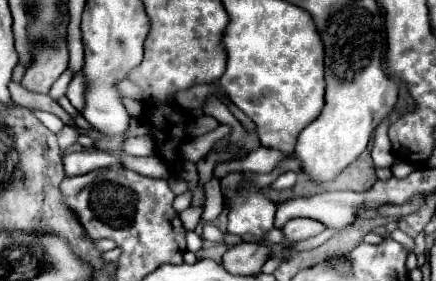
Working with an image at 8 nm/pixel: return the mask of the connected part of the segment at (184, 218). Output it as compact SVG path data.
M189 207L180 213L180 219L187 230L194 230L201 219L203 207Z

